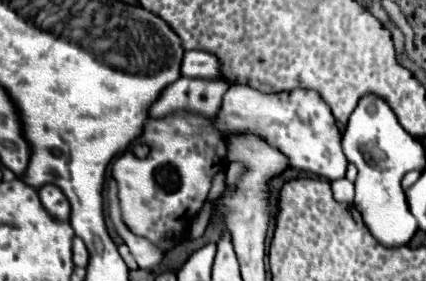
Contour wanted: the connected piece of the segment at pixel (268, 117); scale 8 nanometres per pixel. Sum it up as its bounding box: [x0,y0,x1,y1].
[214,85,346,181]

